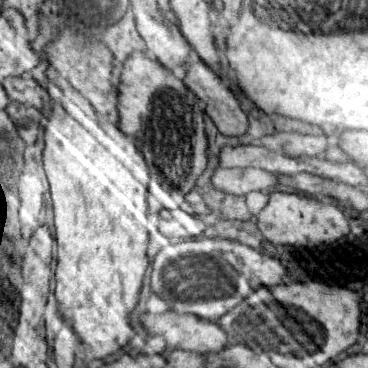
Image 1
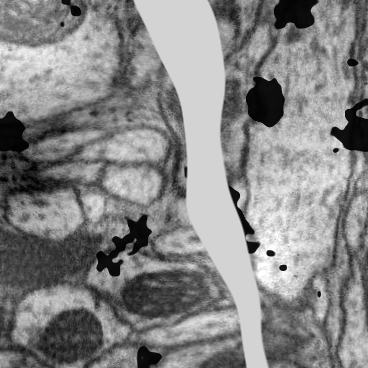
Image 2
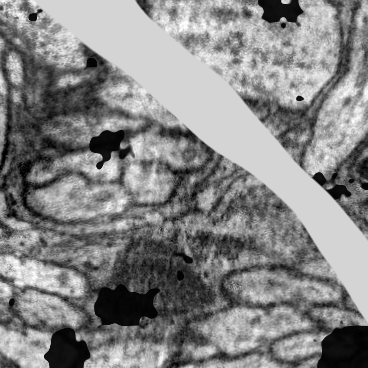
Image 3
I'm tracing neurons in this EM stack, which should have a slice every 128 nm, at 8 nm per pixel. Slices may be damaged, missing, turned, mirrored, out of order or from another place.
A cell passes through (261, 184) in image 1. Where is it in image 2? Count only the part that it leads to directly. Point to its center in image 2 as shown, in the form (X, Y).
(145, 184)

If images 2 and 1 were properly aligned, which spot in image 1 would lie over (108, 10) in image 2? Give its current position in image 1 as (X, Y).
(222, 1)

